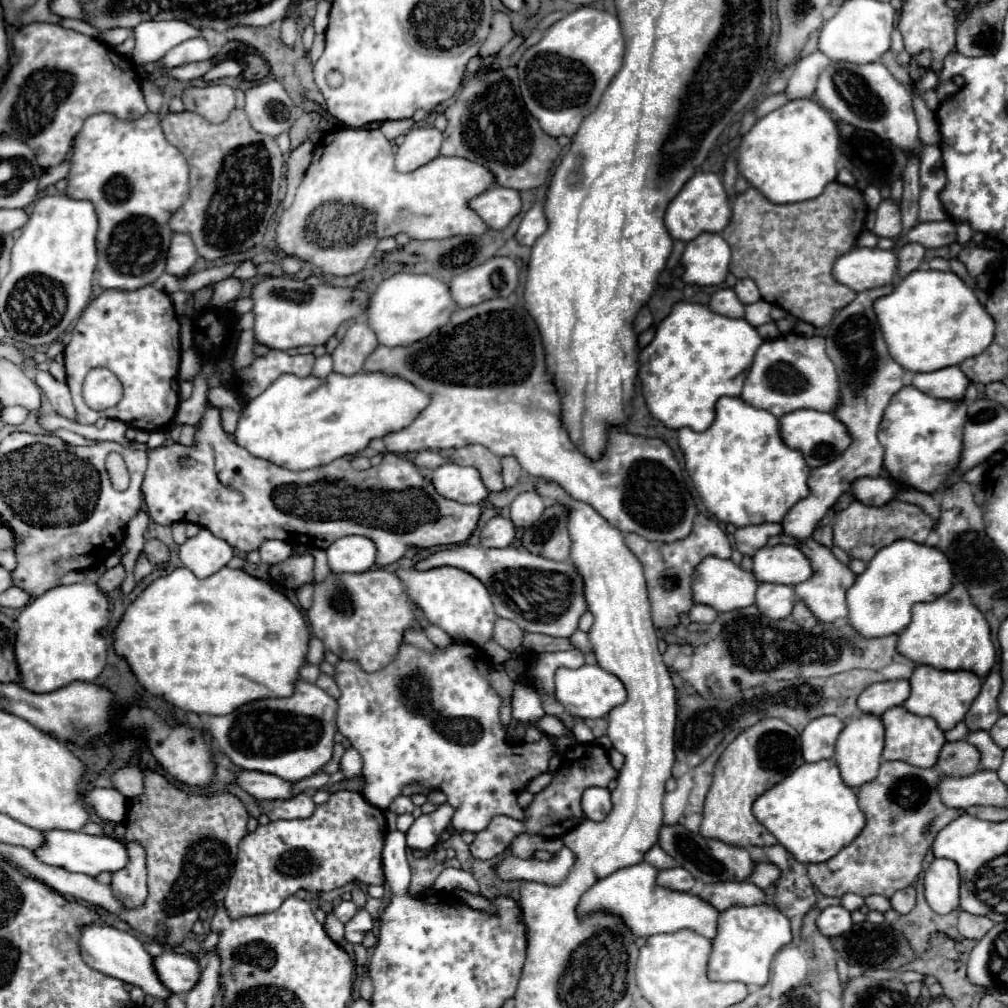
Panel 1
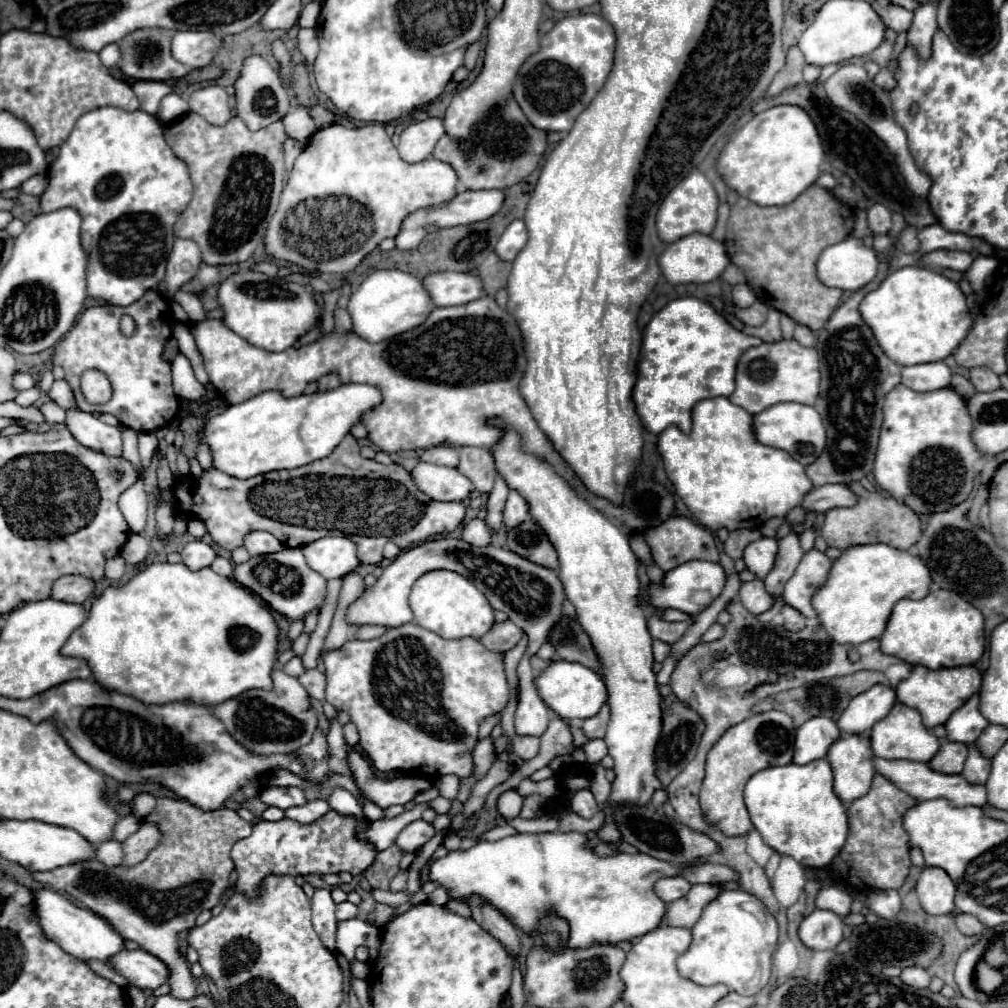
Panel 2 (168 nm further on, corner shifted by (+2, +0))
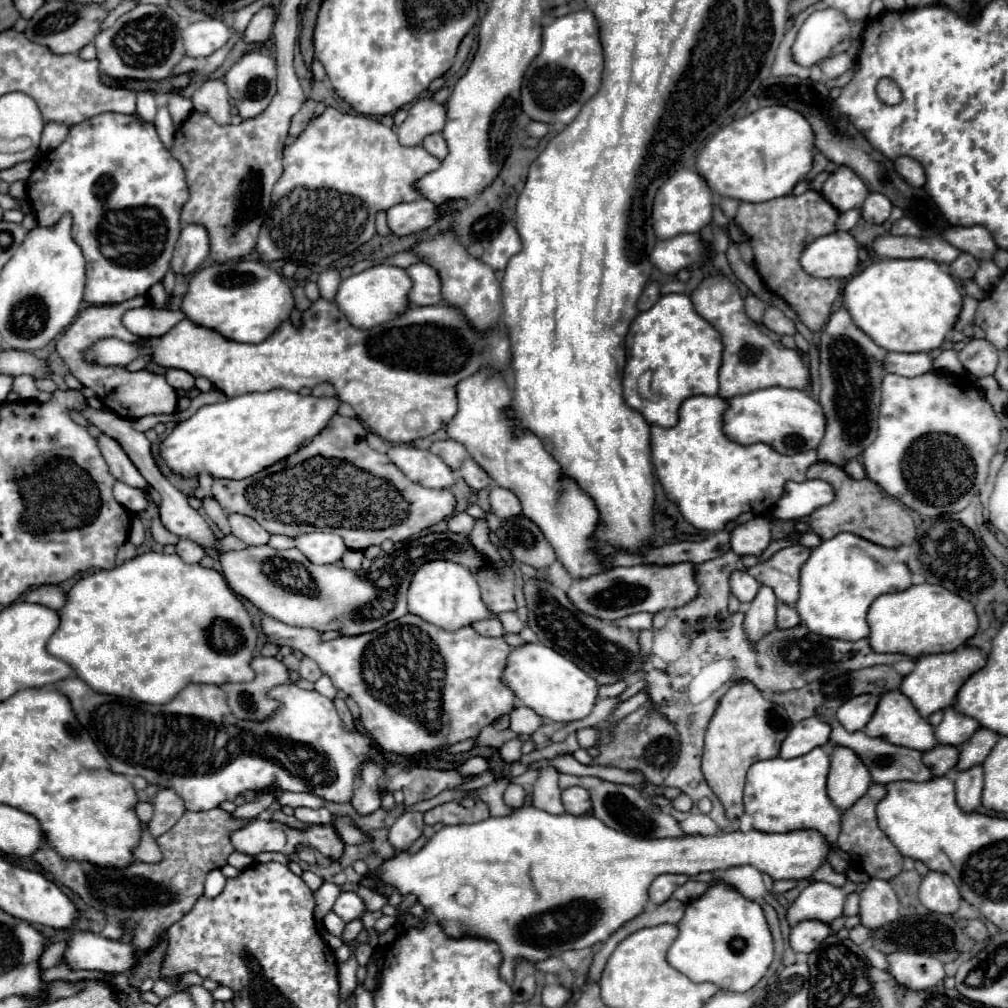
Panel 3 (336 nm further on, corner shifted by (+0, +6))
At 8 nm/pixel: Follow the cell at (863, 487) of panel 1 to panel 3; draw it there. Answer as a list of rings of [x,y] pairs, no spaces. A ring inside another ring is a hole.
[[[787,481],[787,485],[783,487],[783,495],[773,505],[771,517],[779,521],[799,521],[811,515],[815,509],[829,505],[833,499],[835,493],[825,481]]]

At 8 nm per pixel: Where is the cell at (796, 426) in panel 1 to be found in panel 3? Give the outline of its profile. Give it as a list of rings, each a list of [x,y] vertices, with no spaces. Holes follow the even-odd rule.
[[[769,387],[727,399],[723,413],[723,433],[741,445],[765,443],[781,455],[795,455],[815,449],[825,433],[825,415],[821,405],[805,391]]]

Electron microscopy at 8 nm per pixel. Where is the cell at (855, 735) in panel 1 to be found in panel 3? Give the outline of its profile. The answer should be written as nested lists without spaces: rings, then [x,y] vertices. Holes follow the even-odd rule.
[[[833,749],[827,777],[827,795],[839,811],[849,809],[871,785],[871,775],[851,749]]]

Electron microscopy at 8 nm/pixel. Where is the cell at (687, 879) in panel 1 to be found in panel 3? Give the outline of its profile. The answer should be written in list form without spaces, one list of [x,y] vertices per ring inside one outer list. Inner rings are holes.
[[[659,875],[651,883],[651,887],[649,887],[649,901],[657,903],[657,905],[663,903],[663,901],[667,901],[673,895],[673,891],[679,885],[683,885],[687,879],[689,879],[687,875]]]

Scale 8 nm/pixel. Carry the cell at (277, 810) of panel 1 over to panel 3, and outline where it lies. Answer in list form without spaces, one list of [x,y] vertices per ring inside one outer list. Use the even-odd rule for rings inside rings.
[[[299,807],[295,809],[295,817],[307,825],[325,825],[325,823],[331,823],[331,813],[321,807],[321,809],[305,809],[305,807]]]

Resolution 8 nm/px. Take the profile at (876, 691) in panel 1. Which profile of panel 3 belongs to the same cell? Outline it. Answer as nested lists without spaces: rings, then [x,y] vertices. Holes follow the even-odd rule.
[[[859,695],[853,697],[851,701],[843,703],[837,711],[837,721],[847,729],[847,731],[859,731],[867,725],[871,719],[871,713],[875,711],[875,705],[879,703],[879,697],[871,695]]]

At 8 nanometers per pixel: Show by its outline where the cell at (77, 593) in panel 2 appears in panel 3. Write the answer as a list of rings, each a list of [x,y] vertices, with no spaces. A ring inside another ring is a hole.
[[[47,585],[47,587],[39,587],[39,589],[33,589],[33,591],[29,591],[27,595],[25,595],[25,601],[27,603],[37,603],[37,605],[45,605],[45,607],[49,607],[49,609],[59,609],[59,605],[63,605],[63,597],[65,597],[65,593],[63,591],[59,591],[57,587],[51,587],[51,585]]]

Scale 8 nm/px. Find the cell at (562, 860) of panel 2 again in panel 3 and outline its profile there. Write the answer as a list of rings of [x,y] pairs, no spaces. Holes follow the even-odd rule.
[[[533,805],[519,807],[507,817],[489,817],[481,823],[473,825],[447,825],[439,833],[435,833],[431,839],[425,841],[425,845],[415,851],[399,851],[391,859],[385,859],[375,871],[369,871],[365,877],[371,877],[379,881],[381,885],[393,887],[399,895],[415,895],[417,903],[423,905],[431,915],[437,919],[437,923],[443,927],[447,937],[461,939],[461,937],[479,937],[487,941],[495,941],[501,949],[501,967],[499,975],[505,983],[513,983],[515,977],[515,961],[527,959],[527,961],[543,961],[545,949],[529,945],[519,939],[519,925],[527,917],[539,917],[555,905],[565,905],[573,899],[587,899],[595,901],[599,905],[599,917],[595,919],[595,925],[579,937],[579,941],[573,941],[571,945],[563,945],[563,949],[583,949],[591,947],[595,943],[607,941],[607,937],[619,929],[625,921],[631,917],[637,917],[647,901],[647,889],[651,881],[661,875],[662,872],[672,874],[685,874],[689,877],[702,872],[716,872],[739,867],[739,865],[753,865],[761,873],[767,873],[773,879],[811,879],[813,873],[827,861],[829,853],[827,839],[815,831],[815,829],[799,829],[789,833],[761,833],[761,831],[721,831],[715,835],[683,835],[683,837],[665,837],[665,839],[637,839],[625,833],[619,833],[603,821],[599,821],[593,815],[581,815],[575,817],[571,813],[563,815],[551,815],[547,811],[541,811]]]

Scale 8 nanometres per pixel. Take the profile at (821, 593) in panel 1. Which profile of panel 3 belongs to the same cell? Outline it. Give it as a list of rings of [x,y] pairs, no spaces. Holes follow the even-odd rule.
[[[791,545],[779,549],[771,559],[759,561],[747,569],[761,585],[773,589],[775,597],[787,605],[795,605],[799,597],[799,569],[807,561],[809,549],[801,545]]]

